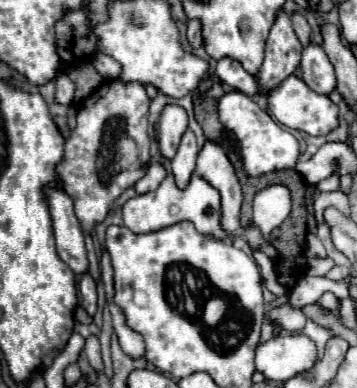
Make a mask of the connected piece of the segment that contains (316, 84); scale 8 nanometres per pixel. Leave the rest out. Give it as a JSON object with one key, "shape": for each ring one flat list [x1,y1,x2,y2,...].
{"shape":[[308,43,302,49,300,73,304,75,304,83,322,95,330,95,336,89,336,75,332,71,332,63,324,49,316,43]]}

